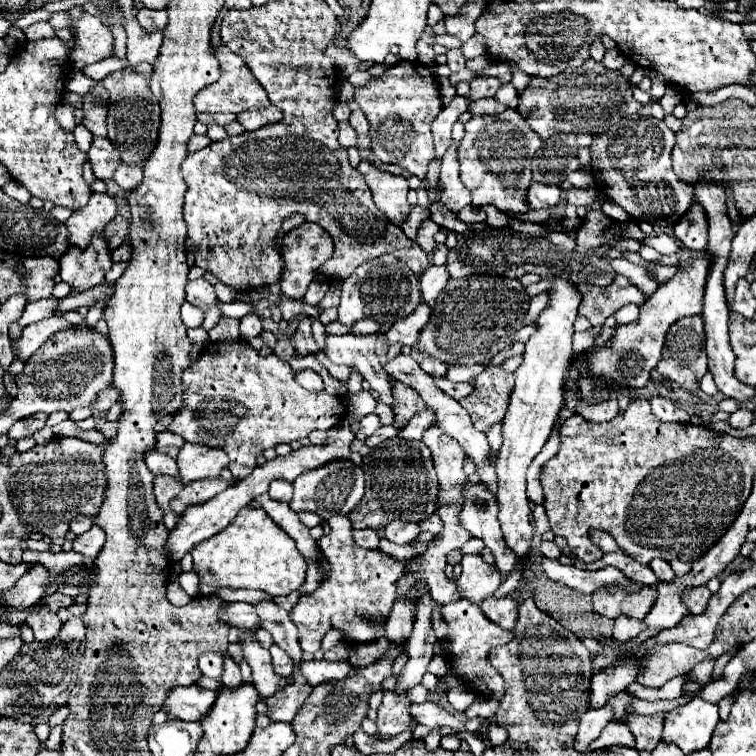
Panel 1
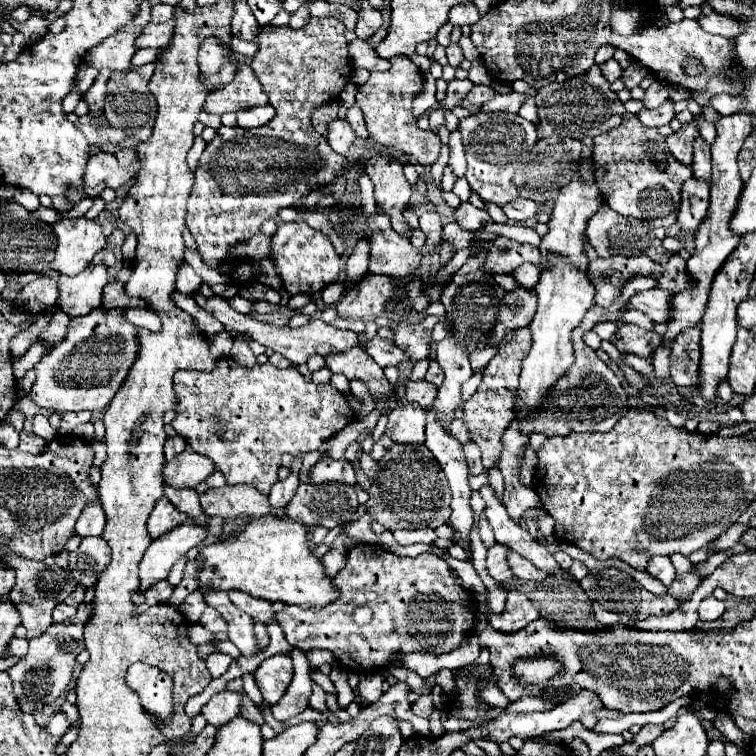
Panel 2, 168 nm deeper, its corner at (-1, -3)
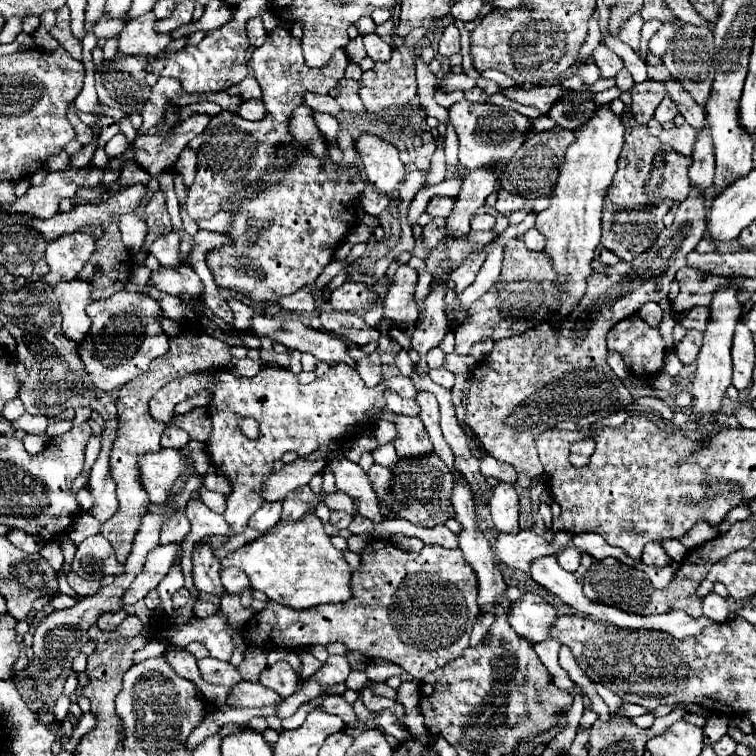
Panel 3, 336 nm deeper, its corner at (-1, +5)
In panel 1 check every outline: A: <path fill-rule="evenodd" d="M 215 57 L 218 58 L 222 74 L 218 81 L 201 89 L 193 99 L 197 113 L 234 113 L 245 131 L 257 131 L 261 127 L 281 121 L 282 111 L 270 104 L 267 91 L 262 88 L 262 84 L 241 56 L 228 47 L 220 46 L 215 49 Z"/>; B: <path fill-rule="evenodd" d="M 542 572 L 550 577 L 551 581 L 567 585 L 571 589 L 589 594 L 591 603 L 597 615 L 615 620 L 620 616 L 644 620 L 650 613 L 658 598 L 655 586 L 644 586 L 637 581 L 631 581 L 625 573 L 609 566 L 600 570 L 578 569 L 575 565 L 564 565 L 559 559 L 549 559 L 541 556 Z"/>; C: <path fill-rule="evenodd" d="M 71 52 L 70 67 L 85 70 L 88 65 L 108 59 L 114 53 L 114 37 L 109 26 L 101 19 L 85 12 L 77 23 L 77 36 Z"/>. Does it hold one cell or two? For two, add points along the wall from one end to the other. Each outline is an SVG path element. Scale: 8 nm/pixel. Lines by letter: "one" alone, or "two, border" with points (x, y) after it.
A: two, border (270, 105), (261, 108), (244, 109), (236, 114)
B: two, border (645, 586), (631, 590), (615, 583), (597, 588), (590, 595)
C: one

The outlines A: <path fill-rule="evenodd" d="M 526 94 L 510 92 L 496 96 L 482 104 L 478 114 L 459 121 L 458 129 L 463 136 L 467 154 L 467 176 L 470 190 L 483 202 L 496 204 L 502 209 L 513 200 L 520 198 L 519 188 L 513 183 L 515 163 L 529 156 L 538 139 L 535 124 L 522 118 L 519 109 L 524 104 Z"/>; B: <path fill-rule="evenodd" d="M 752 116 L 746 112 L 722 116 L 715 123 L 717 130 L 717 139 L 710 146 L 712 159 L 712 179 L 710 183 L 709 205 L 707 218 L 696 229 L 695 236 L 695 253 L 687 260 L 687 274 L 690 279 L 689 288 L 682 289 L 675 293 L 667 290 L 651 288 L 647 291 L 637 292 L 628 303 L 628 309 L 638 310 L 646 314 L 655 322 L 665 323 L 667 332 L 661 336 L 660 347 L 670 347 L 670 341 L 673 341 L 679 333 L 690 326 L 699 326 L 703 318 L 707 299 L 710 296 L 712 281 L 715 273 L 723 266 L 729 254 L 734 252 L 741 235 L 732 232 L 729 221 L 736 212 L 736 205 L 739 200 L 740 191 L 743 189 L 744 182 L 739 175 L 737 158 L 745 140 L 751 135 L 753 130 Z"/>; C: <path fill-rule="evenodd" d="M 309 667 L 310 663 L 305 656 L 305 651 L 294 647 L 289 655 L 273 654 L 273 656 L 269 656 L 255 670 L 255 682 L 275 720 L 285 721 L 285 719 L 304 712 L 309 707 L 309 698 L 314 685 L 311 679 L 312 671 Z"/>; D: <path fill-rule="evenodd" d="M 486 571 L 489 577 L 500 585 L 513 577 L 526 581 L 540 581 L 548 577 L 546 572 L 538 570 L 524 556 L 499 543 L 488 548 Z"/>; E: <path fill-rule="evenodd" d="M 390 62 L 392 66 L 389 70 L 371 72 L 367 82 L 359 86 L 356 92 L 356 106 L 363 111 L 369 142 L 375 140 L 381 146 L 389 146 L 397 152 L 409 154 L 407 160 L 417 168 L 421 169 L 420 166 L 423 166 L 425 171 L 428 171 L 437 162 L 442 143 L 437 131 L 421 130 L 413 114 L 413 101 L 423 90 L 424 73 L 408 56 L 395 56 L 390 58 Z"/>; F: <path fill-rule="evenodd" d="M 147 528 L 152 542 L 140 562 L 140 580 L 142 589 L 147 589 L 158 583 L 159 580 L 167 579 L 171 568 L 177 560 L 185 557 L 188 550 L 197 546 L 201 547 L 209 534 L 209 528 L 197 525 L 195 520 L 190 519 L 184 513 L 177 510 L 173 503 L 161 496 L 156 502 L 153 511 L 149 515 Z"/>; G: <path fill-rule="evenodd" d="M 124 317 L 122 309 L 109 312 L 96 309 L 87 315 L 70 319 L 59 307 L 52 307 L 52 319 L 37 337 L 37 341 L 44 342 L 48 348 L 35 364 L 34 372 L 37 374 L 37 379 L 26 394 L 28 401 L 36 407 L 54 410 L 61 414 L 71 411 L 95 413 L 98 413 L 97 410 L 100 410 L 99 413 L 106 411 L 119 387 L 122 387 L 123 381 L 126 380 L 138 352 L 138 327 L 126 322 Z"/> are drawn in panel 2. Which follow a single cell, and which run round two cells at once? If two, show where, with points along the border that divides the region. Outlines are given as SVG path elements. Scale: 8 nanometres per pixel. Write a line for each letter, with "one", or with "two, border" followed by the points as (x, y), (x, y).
A: two, border (479, 113), (490, 111), (518, 113)
B: two, border (672, 293), (669, 301), (669, 318), (665, 323)
C: two, border (288, 655), (293, 668), (292, 677), (280, 697), (268, 706)
D: two, border (507, 547), (505, 560), (513, 576)
E: one
F: two, border (189, 518), (170, 530), (152, 539)
G: two, border (70, 319), (67, 324), (65, 337), (48, 347)

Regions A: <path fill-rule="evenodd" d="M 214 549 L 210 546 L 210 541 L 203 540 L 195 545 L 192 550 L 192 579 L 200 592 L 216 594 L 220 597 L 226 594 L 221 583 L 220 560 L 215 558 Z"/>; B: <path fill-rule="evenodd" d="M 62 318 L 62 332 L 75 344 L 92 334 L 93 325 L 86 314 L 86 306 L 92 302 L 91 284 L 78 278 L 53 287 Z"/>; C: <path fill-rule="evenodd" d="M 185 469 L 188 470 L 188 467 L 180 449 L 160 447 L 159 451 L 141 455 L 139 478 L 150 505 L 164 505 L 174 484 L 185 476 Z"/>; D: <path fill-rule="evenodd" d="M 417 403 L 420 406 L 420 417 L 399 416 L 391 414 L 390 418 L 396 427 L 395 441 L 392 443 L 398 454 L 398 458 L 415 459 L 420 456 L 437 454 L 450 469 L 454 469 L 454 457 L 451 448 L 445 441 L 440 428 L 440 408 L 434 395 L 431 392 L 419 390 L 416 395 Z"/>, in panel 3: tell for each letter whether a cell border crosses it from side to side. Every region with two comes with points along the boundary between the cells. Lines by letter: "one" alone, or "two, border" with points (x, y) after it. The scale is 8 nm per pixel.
A: one
B: one
C: one
D: two, border (420, 417), (419, 419), (427, 432), (434, 452)

